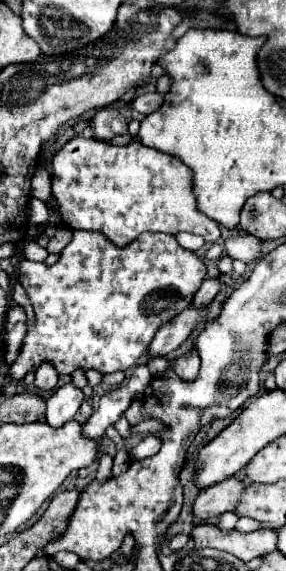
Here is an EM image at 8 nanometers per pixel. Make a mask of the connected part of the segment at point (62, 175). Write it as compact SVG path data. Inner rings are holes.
M72 137L52 157L52 193L56 197L62 221L70 229L102 233L116 247L126 247L144 231L168 233L168 235L188 231L204 237L208 243L214 243L216 239L220 239L218 223L206 217L196 207L196 197L192 195L192 171L188 171L188 167L184 167L180 159L164 155L156 149L144 147L138 141L116 147L116 145L102 143L98 139Z

